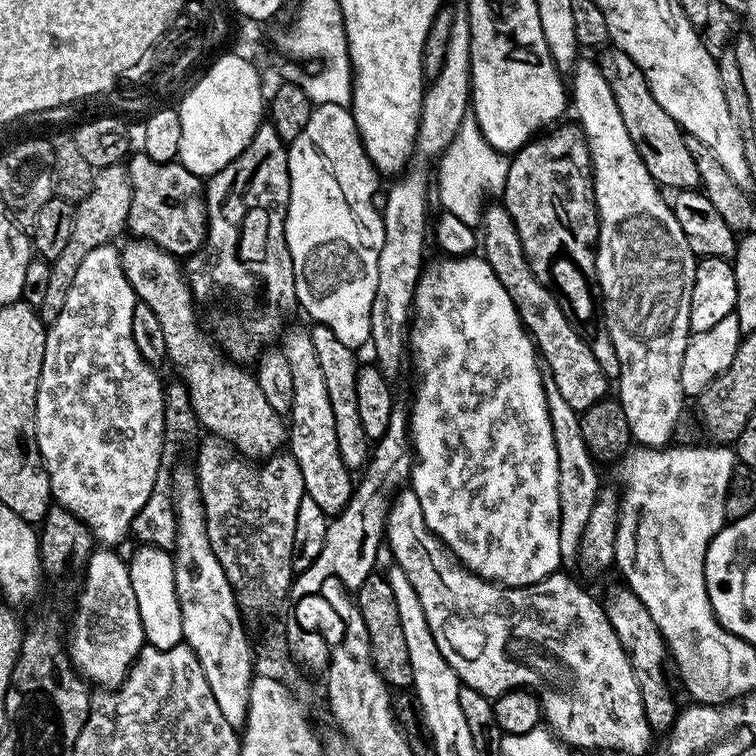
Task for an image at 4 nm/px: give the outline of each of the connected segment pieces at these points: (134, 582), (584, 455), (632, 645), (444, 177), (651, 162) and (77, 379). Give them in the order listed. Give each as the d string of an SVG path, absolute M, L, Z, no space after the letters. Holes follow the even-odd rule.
M151 546L137 547L132 560L127 561L130 586L134 586L134 598L138 598L138 614L142 614L142 630L145 641L154 648L172 648L183 641L182 610L178 604L178 590L174 584L174 566L171 551Z
M551 378L544 381L544 393L548 399L550 424L554 430L555 445L558 446L558 492L560 494L560 543L561 557L576 556L580 550L580 535L584 533L586 522L590 522L590 512L594 510L600 499L602 485L600 472L596 469L597 461L586 446L586 438L582 438L580 413L569 406L562 394L558 394L558 386L554 386ZM596 463L596 464L595 464Z
M619 587L610 589L605 596L602 596L604 613L610 626L614 626L614 634L618 634L618 642L622 642L622 650L626 650L630 658L630 666L638 678L648 727L657 733L664 734L676 723L678 711L678 704L672 701L672 696L668 693L668 680L664 677L666 645L658 626L654 626L654 618L650 618L650 610L642 606L642 602L633 594L631 588Z
M465 118L458 134L454 134L450 146L438 160L443 211L454 214L454 218L462 218L462 222L467 224L479 225L486 207L484 192L503 193L508 162L509 157L505 153L494 150L485 142L482 130L476 125L475 119Z
M608 46L600 54L598 63L602 78L606 78L606 83L610 85L614 102L618 102L618 110L622 114L622 122L626 122L626 130L630 130L630 138L634 138L638 154L642 162L646 162L646 170L650 170L650 178L654 178L664 190L699 189L698 166L694 166L694 154L690 154L686 146L686 133L678 122L674 122L674 118L670 118L670 114L666 114L666 110L662 110L662 106L658 106L658 98L650 92L646 74L638 70L634 58L621 48Z
M115 243L103 244L98 246L98 250L90 250L90 254L86 254L86 258L82 258L82 266L78 266L78 274L74 274L74 282L70 285L70 294L66 294L66 306L62 306L62 314L58 314L58 318L53 324L47 325L48 337L46 338L46 354L42 358L42 374L38 378L38 398L36 399L36 445L40 451L40 457L44 463L46 474L50 478L50 486L52 487L52 499L57 505L66 510L70 510L70 514L74 514L83 522L92 532L93 537L101 545L116 546L116 543L125 535L131 533L132 523L138 514L138 510L142 510L142 506L146 506L146 502L150 498L150 494L158 487L156 480L160 476L160 459L164 456L164 440L166 441L166 433L164 430L164 389L165 385L160 384L160 380L156 377L157 369L153 365L147 364L142 358L142 354L138 354L138 350L134 346L134 338L130 330L130 322L134 322L134 306L138 303L136 292L130 286L130 282L126 278L126 274L122 270L122 262L120 261L120 248Z

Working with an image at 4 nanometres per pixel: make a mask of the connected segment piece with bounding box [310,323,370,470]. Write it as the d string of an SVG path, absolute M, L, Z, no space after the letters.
M313 323L310 328L314 342L314 354L322 365L322 378L326 382L326 394L330 397L330 406L334 409L334 426L338 430L338 452L342 454L342 462L346 462L349 470L360 470L367 465L370 455L370 441L362 430L362 422L358 418L358 393L354 391L358 383L357 353L338 342L334 330Z

